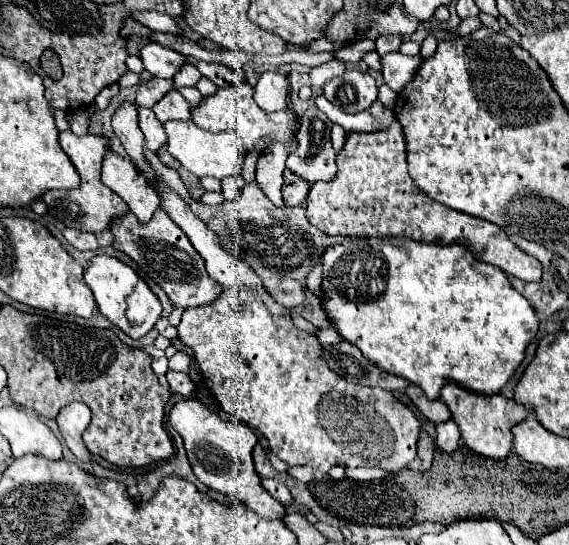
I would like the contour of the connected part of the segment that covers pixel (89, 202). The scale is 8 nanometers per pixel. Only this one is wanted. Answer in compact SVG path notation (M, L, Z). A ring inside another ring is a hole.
M63 131L59 133L59 143L63 147L63 151L69 155L69 159L73 161L75 169L81 175L81 185L79 189L73 191L47 191L43 193L43 201L49 209L49 215L53 219L57 219L59 223L63 223L65 227L71 229L79 229L79 231L89 231L89 233L99 233L105 231L111 223L113 217L127 213L127 203L115 195L115 191L107 189L101 183L101 161L103 161L103 153L109 147L109 139L103 135L85 135L85 137L77 137L71 131Z

